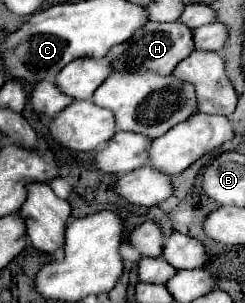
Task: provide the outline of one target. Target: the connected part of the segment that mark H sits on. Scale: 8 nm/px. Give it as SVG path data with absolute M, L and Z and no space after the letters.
M149 21L143 27L139 27L131 39L111 47L107 53L107 59L113 71L139 71L141 67L143 71L155 71L159 75L169 75L173 67L193 51L191 39L193 39L191 29L181 25L179 21L173 21L173 23L151 23Z

